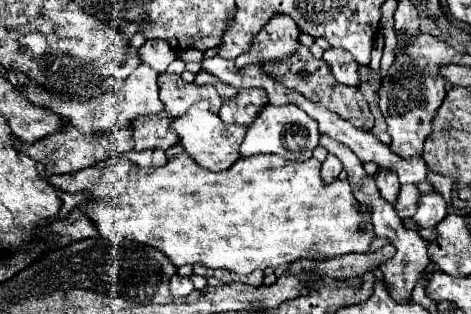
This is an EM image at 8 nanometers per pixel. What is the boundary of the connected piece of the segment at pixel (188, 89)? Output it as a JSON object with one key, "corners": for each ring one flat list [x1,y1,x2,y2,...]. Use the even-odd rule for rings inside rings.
{"corners":[[163,72,158,75,158,87,160,87,160,101,164,103,164,109,178,117,194,103,202,101,200,87,195,83,188,83,180,79,180,75,170,75]]}

